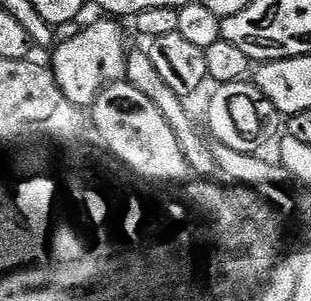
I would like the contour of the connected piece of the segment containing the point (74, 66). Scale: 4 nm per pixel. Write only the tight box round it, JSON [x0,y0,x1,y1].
[51,20,127,108]

